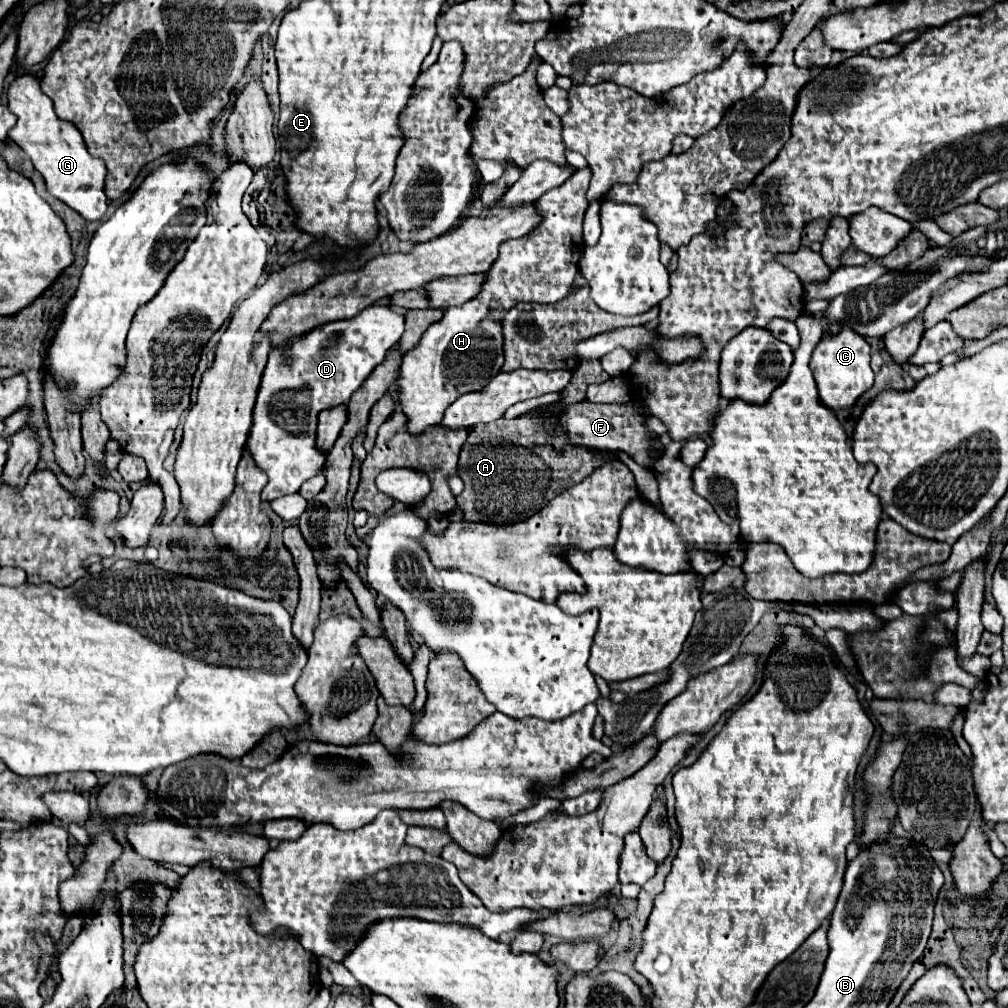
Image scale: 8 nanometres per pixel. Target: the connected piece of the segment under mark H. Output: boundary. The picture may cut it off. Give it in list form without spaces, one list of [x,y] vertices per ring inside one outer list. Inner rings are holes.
[[[589,166],[577,170],[565,184],[545,192],[537,210],[543,214],[541,226],[529,236],[501,244],[499,258],[489,270],[489,278],[477,298],[463,306],[447,308],[437,324],[431,324],[419,344],[403,356],[397,378],[399,406],[407,418],[407,430],[421,436],[429,426],[437,426],[449,404],[465,392],[477,392],[489,384],[503,366],[501,322],[509,308],[519,302],[555,304],[563,300],[577,276],[577,262],[585,248],[583,216],[589,208],[585,188],[589,188]]]

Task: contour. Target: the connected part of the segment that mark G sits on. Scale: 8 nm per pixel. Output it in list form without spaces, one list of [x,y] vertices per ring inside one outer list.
[[[19,76],[9,88],[9,110],[17,116],[15,128],[9,132],[9,138],[31,158],[35,170],[43,176],[47,192],[57,200],[65,202],[87,222],[101,220],[107,212],[107,196],[103,190],[107,168],[99,158],[93,158],[83,144],[81,132],[57,118],[53,112],[53,102],[41,92],[39,78]]]

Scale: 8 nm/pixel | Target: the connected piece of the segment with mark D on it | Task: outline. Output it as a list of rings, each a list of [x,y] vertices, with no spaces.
[[[369,306],[361,314],[351,320],[339,320],[323,324],[309,334],[301,336],[301,340],[293,340],[287,350],[269,352],[269,362],[265,374],[261,378],[261,388],[257,396],[257,404],[253,410],[253,426],[247,438],[247,450],[253,454],[255,464],[263,468],[269,476],[267,486],[263,488],[261,500],[271,502],[279,496],[295,494],[301,484],[317,474],[323,474],[327,464],[327,452],[317,448],[317,416],[323,408],[335,404],[347,404],[351,394],[367,380],[377,364],[381,364],[387,356],[387,350],[397,344],[403,334],[405,316],[393,312],[389,306]]]

